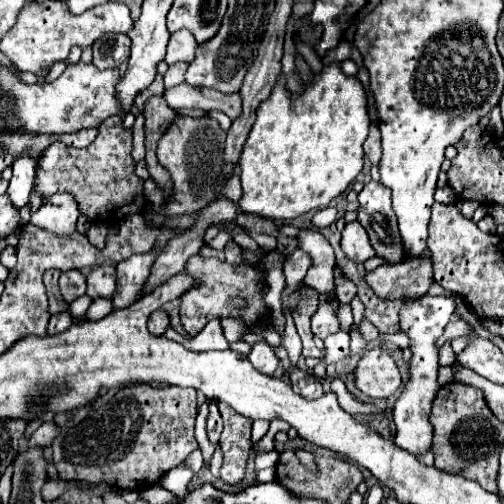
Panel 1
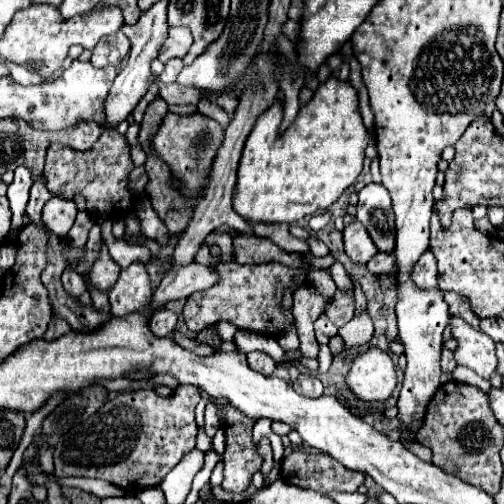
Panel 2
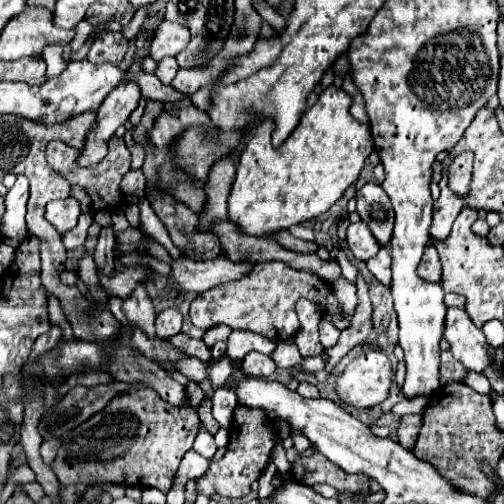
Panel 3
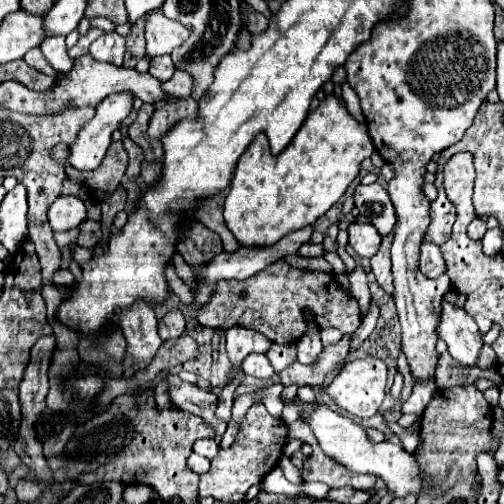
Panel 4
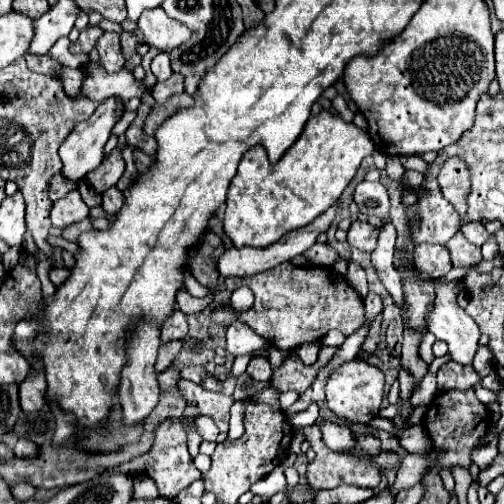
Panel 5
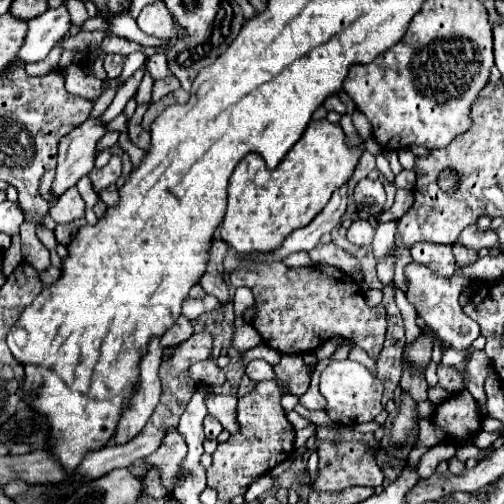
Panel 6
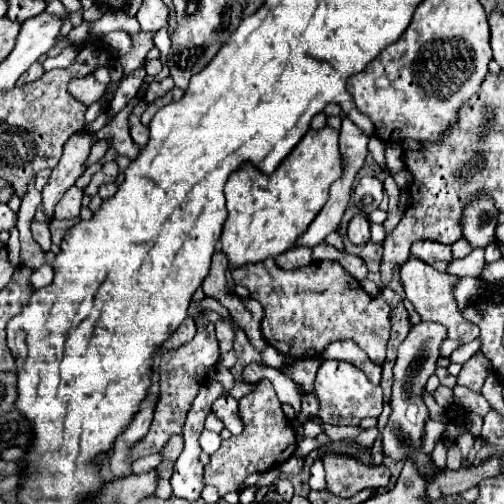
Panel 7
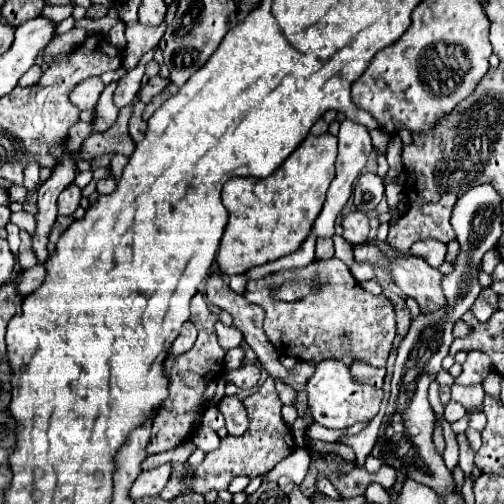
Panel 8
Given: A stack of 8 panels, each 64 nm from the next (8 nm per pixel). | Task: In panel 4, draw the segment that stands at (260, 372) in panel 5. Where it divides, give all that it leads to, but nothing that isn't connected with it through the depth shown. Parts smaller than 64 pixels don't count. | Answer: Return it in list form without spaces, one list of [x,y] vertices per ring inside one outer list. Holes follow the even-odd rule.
[[[250,354],[250,356],[246,356],[246,360],[242,362],[242,370],[246,374],[262,378],[262,380],[268,380],[274,374],[274,368],[272,368],[270,360],[264,354]]]

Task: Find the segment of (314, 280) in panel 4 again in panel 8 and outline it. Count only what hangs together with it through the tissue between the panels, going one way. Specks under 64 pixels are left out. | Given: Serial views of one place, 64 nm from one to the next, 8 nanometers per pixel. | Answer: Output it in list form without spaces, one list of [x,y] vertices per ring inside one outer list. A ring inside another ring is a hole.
[[[314,260],[306,268],[284,270],[266,276],[264,280],[252,280],[246,286],[248,302],[258,304],[266,312],[266,336],[280,354],[292,354],[302,362],[320,362],[326,358],[340,360],[348,366],[352,362],[366,362],[374,368],[384,368],[396,336],[396,320],[392,302],[380,294],[372,296],[360,288],[350,274],[348,266],[338,260]],[[318,278],[324,286],[298,302],[278,302],[272,298],[272,286],[286,280],[310,280]]]

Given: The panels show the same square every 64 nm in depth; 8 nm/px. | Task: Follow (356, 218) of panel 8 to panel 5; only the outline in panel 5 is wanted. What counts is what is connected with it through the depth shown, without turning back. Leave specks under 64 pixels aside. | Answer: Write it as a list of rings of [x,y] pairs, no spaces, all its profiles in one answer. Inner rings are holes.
[[[354,220],[350,230],[348,230],[348,244],[352,248],[372,252],[376,248],[376,242],[378,242],[378,232],[380,232],[380,228],[372,226],[364,220]]]

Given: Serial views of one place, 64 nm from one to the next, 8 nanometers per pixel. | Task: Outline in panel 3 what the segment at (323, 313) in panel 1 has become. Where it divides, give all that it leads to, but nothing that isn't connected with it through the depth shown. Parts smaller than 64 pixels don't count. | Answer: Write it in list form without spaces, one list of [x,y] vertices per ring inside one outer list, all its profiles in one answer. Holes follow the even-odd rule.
[[[320,322],[320,342],[324,348],[330,348],[338,342],[338,336],[340,336],[340,330],[334,328],[332,324],[328,322]]]

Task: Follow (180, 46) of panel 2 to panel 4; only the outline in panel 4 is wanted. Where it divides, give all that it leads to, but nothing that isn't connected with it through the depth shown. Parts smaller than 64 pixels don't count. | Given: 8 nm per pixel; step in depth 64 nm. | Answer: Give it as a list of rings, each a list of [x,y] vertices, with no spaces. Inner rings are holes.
[[[154,10],[148,14],[144,36],[146,36],[146,52],[150,58],[154,58],[154,56],[170,54],[174,48],[186,42],[190,30],[176,20],[168,20],[162,14],[162,10]]]

